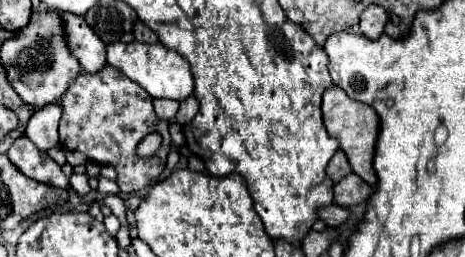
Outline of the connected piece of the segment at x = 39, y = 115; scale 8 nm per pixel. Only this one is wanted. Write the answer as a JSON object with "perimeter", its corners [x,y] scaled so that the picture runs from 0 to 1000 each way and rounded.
{"perimeter":[[[116,401],[73,432],[73,447],[65,455],[60,494],[56,494],[56,533],[86,588],[103,588],[103,580],[120,572],[129,455],[133,455],[133,424],[129,424],[129,409],[116,409]]]}

